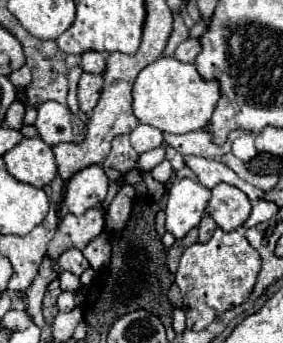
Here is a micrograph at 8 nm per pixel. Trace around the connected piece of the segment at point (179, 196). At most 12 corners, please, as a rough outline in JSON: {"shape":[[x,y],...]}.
{"shape":[[176,180],[166,200],[166,230],[184,238],[200,224],[210,190]]}

